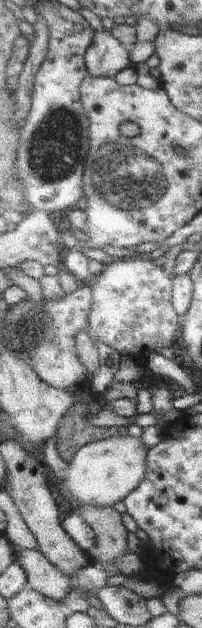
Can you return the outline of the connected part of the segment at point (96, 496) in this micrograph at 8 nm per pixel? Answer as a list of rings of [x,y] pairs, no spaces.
[[[119,435],[106,439],[96,440],[86,444],[77,450],[70,469],[67,471],[65,480],[58,483],[60,494],[65,499],[81,505],[92,504],[93,506],[112,506],[118,501],[124,501],[147,477],[147,455],[150,449],[144,445],[144,441],[138,436]]]

